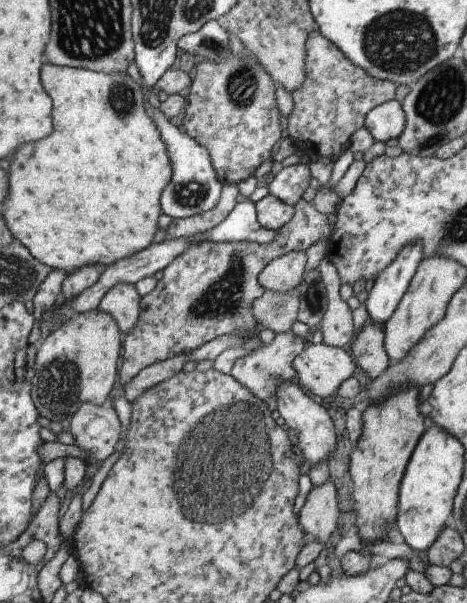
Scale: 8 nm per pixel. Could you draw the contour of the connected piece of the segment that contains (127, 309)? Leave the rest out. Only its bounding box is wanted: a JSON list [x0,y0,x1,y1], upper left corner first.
[96,282,140,335]

